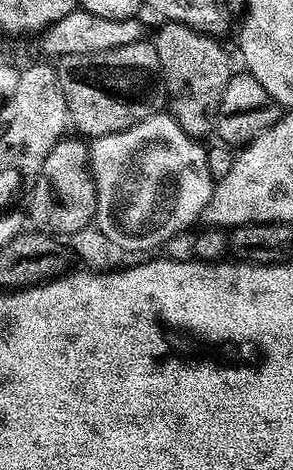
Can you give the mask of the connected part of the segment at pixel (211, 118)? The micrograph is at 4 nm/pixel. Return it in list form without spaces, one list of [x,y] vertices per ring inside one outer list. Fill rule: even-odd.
[[[165,21],[151,43],[159,55],[161,70],[165,76],[165,96],[168,112],[194,139],[205,139],[214,132],[217,108],[221,105],[223,91],[227,91],[234,66],[229,66],[229,53],[211,33],[200,33],[195,27],[178,21]],[[208,133],[210,133],[208,135]]]

